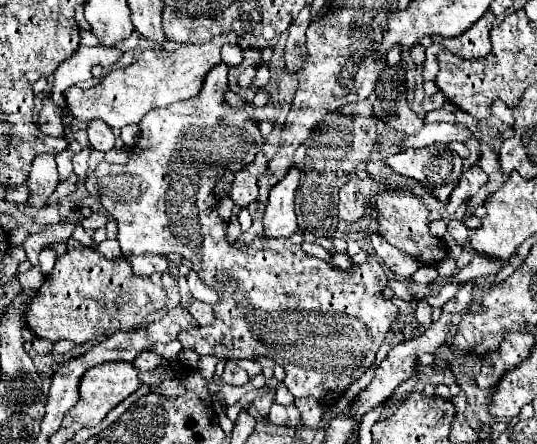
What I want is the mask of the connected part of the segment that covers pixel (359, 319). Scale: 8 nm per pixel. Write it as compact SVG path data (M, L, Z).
M217 64L217 68L213 68L213 72L209 72L209 76L205 76L205 84L203 84L201 92L195 98L189 98L189 100L183 100L183 102L177 102L177 104L169 104L165 108L153 108L153 112L149 112L139 124L140 136L135 145L136 149L134 148L134 151L137 152L131 152L129 162L127 164L109 164L109 162L103 160L101 162L101 176L89 176L85 180L85 188L87 188L89 194L99 194L101 204L105 206L105 210L117 220L117 226L119 226L117 242L121 244L123 254L147 254L147 252L151 252L151 254L167 254L167 252L181 254L185 260L191 260L193 270L199 274L203 284L213 288L219 294L219 302L213 304L215 320L209 326L197 326L197 328L189 328L189 330L181 332L179 342L183 344L183 348L193 350L197 356L211 354L211 356L217 356L217 358L225 356L227 360L239 360L239 358L255 360L259 356L271 358L271 360L275 360L277 364L281 364L285 368L285 374L287 374L285 386L289 388L289 392L295 398L313 398L321 404L325 400L329 400L329 404L333 404L355 380L361 378L361 374L367 370L367 366L371 366L375 362L375 352L383 344L385 334L389 332L389 326L391 326L393 318L397 316L397 306L393 306L393 302L383 296L383 288L387 286L387 276L385 276L383 266L373 256L369 256L371 260L367 260L365 264L353 264L351 272L343 272L339 268L329 268L327 262L323 262L315 256L307 256L301 250L301 246L293 244L289 238L277 238L277 240L255 238L255 240L251 240L251 244L235 244L235 242L227 240L227 222L221 220L219 214L217 214L217 198L215 198L213 188L215 188L217 180L227 170L243 170L245 166L249 166L255 160L255 156L263 150L263 144L265 144L265 136L259 132L257 122L253 118L249 118L247 112L237 112L237 110L227 106L227 102L223 98L223 92L225 92L227 86L229 86L227 84L227 66Z

